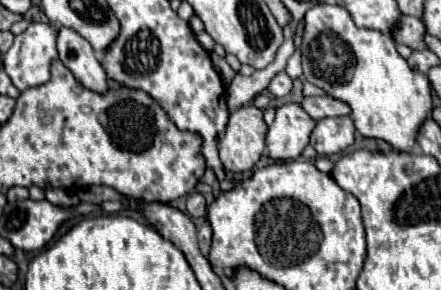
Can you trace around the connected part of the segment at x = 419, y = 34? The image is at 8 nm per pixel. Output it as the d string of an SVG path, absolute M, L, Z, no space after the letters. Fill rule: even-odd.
M401 16L397 26L393 28L393 40L397 44L405 44L413 50L421 50L425 48L425 42L423 42L423 34L425 34L425 24L413 16Z

